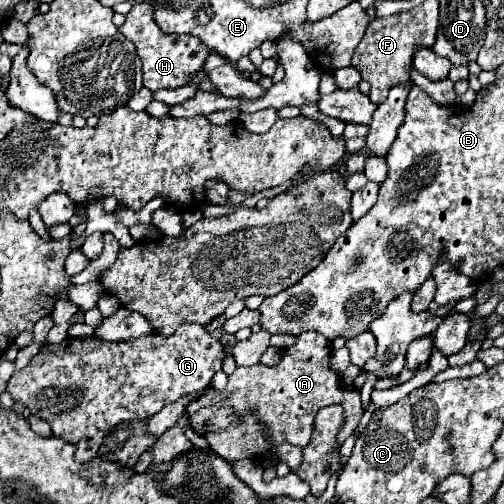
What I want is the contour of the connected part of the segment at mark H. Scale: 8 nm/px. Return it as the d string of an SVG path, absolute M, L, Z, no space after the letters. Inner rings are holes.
M140 1L132 5L132 11L126 15L126 21L118 31L130 39L136 47L138 57L142 59L144 69L144 87L150 91L158 89L178 89L184 85L198 85L192 81L194 75L206 75L204 73L204 61L210 55L210 49L192 35L162 35L160 27L154 21L154 7L150 1Z

